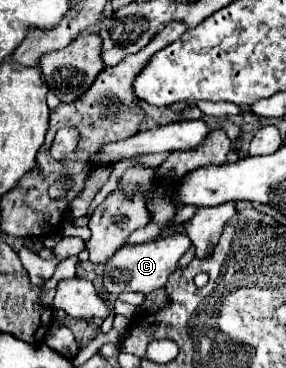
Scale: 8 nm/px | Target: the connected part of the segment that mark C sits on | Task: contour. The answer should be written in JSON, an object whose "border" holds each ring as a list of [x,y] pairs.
{"border":[[[185,233],[159,237],[155,241],[147,241],[141,245],[123,245],[109,261],[103,275],[107,293],[119,295],[123,291],[139,291],[139,293],[151,293],[161,287],[165,287],[169,275],[177,269],[177,261],[185,255],[185,251],[191,247],[191,241]]]}

